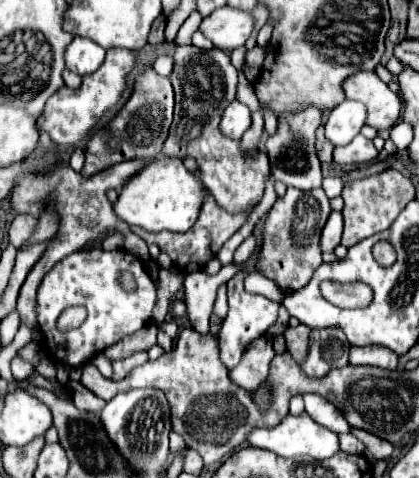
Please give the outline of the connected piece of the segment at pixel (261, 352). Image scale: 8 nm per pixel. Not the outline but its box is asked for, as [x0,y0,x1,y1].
[230,334,274,390]

